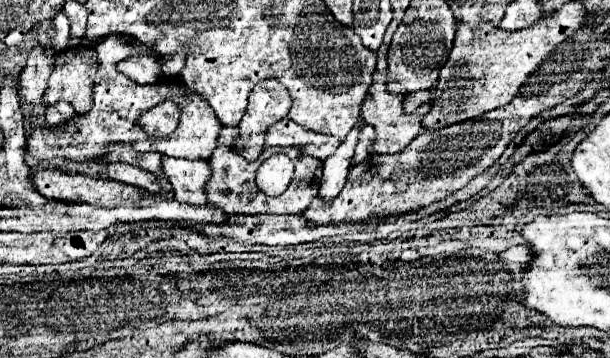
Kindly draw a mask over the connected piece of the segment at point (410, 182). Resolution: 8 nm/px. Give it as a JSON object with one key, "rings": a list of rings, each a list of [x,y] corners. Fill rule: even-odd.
{"rings":[[[532,74],[510,104],[500,106],[484,114],[482,118],[458,122],[456,126],[446,126],[440,130],[424,130],[402,152],[390,156],[370,154],[364,162],[350,168],[344,190],[332,202],[320,202],[320,198],[314,196],[314,200],[302,216],[308,220],[310,226],[368,222],[368,218],[388,218],[388,214],[406,214],[446,198],[448,194],[466,186],[468,180],[482,174],[488,166],[492,166],[494,160],[502,156],[504,148],[510,144],[516,132],[532,116],[538,116],[542,110],[552,108],[564,98],[576,94],[578,90],[562,88],[580,88],[578,84],[546,84],[556,82],[560,78],[568,80],[568,76],[570,80],[576,78],[572,74]]]}

